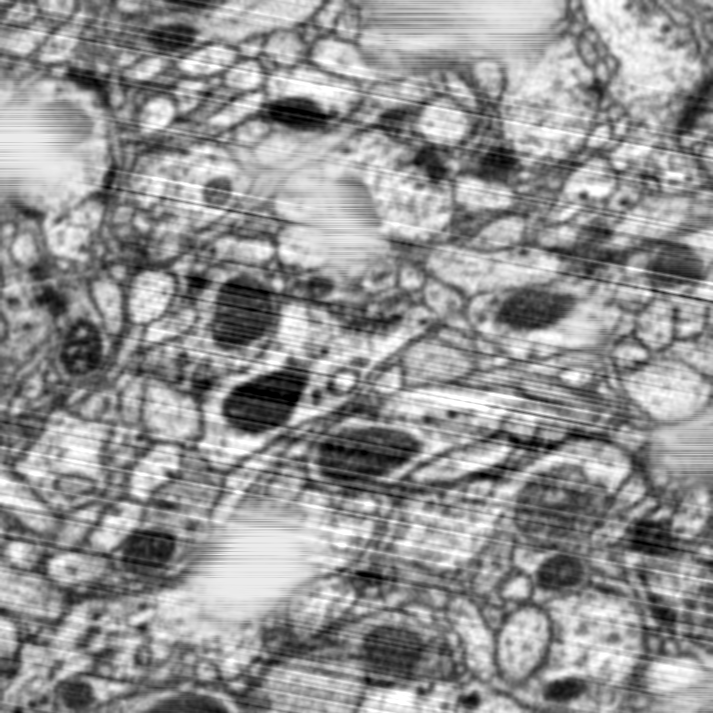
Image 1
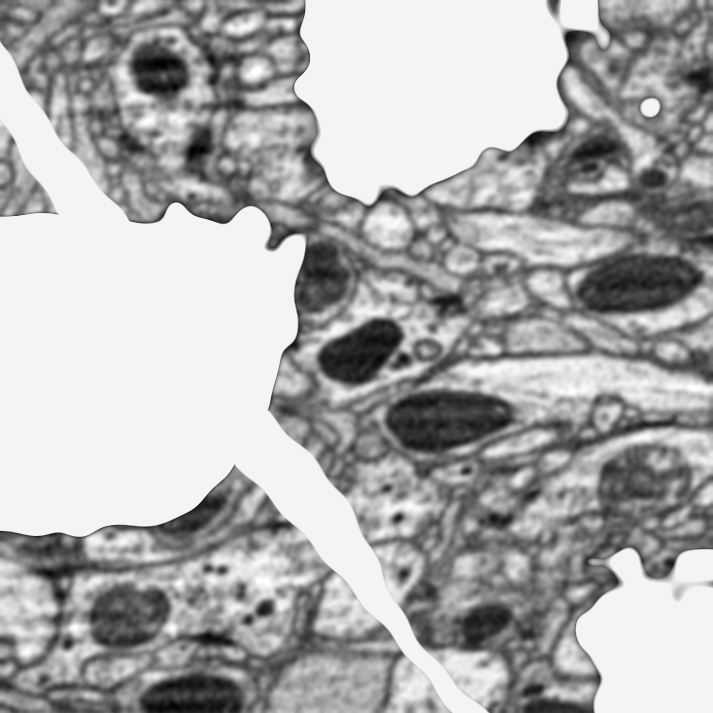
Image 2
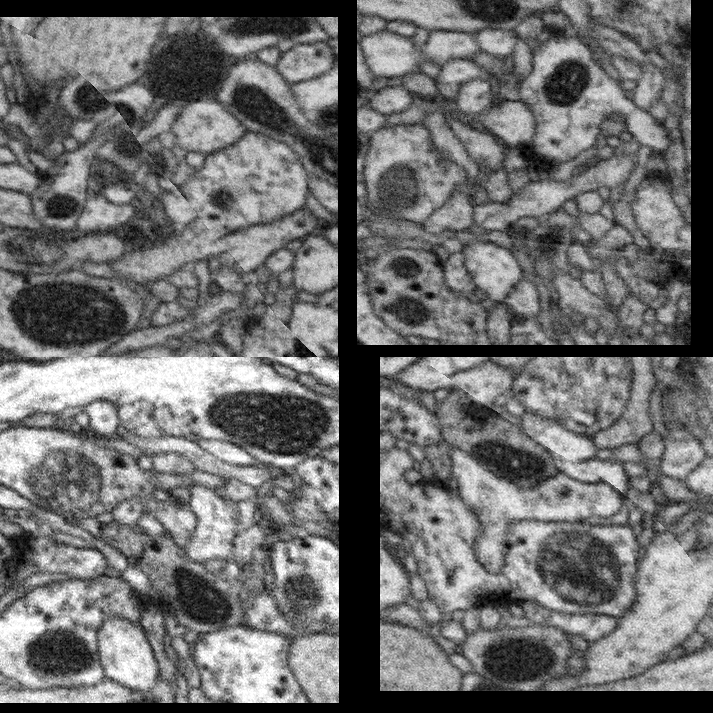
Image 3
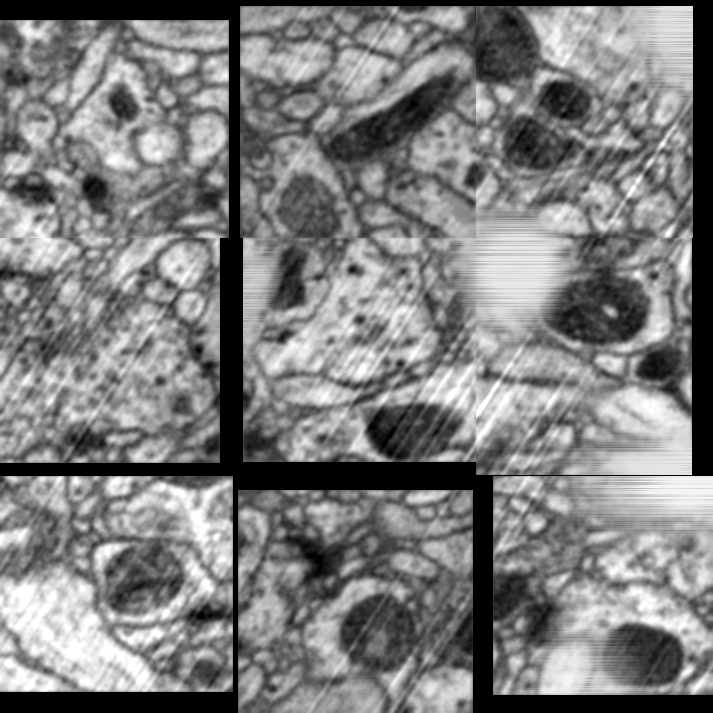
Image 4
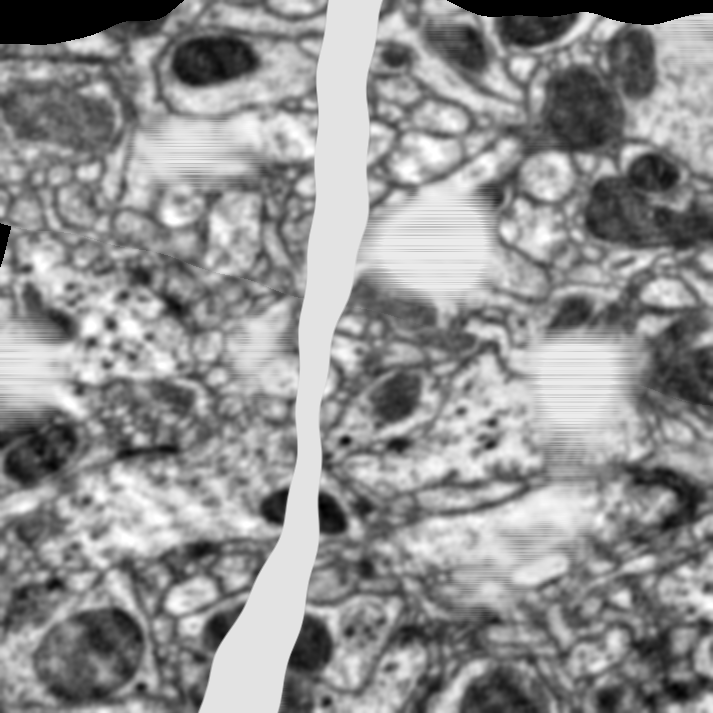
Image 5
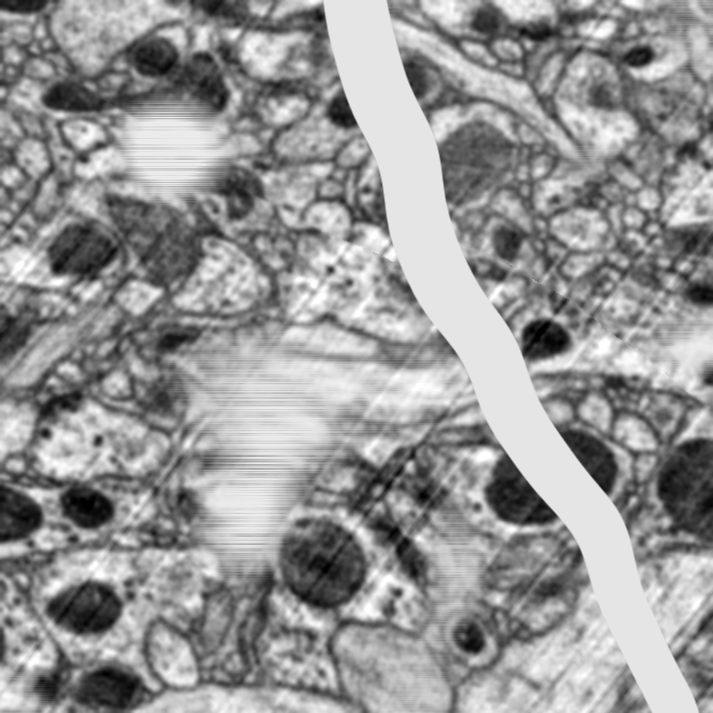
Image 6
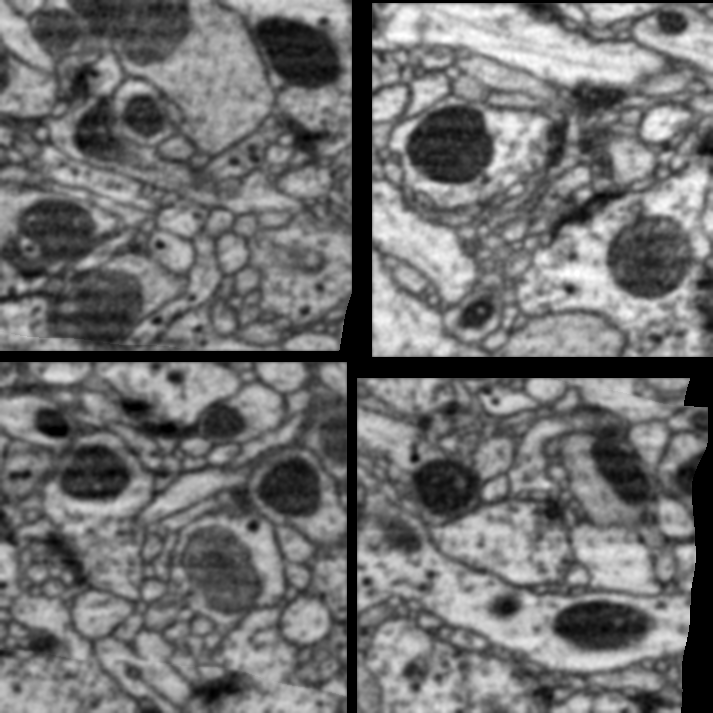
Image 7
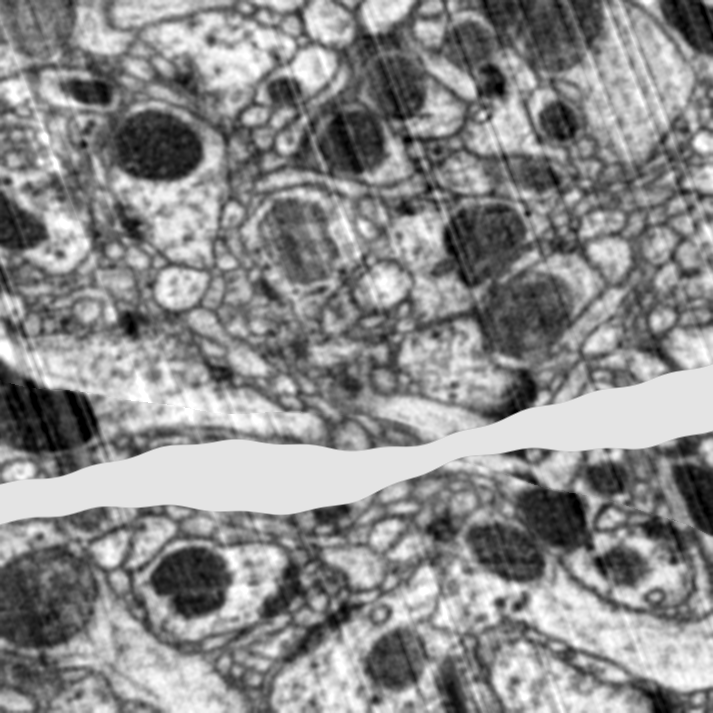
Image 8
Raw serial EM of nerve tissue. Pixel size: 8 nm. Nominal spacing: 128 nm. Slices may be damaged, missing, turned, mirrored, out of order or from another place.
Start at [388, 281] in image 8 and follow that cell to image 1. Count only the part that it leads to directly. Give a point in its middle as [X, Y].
[302, 248]

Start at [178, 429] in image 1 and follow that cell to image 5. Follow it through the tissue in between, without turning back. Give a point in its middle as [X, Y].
[444, 499]

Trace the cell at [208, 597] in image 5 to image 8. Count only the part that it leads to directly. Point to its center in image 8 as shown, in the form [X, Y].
[109, 553]

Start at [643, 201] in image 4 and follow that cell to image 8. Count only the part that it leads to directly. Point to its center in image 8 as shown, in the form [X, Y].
[658, 242]

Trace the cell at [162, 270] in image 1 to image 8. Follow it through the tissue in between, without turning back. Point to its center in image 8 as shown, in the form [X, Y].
[178, 288]

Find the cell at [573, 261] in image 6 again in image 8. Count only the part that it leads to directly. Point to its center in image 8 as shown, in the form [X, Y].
[205, 322]

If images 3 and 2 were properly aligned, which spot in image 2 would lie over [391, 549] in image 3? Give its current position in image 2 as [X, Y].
[320, 592]

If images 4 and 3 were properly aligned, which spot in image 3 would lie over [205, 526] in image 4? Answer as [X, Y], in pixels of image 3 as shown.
[514, 514]

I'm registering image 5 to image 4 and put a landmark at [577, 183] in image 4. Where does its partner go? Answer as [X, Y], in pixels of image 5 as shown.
[668, 251]

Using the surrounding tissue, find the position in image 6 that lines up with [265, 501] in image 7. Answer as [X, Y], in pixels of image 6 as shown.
[439, 94]

